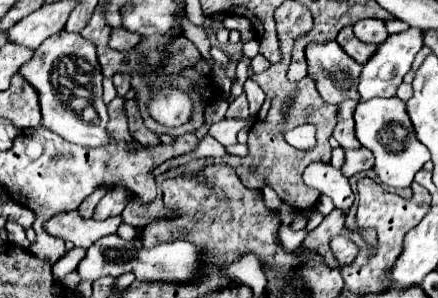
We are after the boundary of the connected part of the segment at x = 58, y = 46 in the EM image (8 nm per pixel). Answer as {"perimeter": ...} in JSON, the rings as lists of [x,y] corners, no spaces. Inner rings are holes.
{"perimeter":[[[63,29],[44,40],[40,48],[36,48],[34,58],[20,68],[20,74],[36,88],[40,96],[44,128],[80,146],[94,148],[112,144],[112,136],[106,130],[108,110],[102,102],[102,72],[92,42],[83,38],[80,33],[71,33]],[[86,106],[92,106],[96,110],[96,120],[84,122],[82,110]]]}

